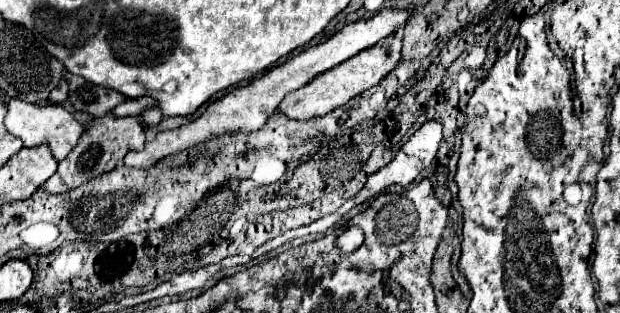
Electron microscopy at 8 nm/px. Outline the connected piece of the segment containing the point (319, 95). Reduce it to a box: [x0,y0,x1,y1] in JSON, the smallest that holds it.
[280,36,402,120]

